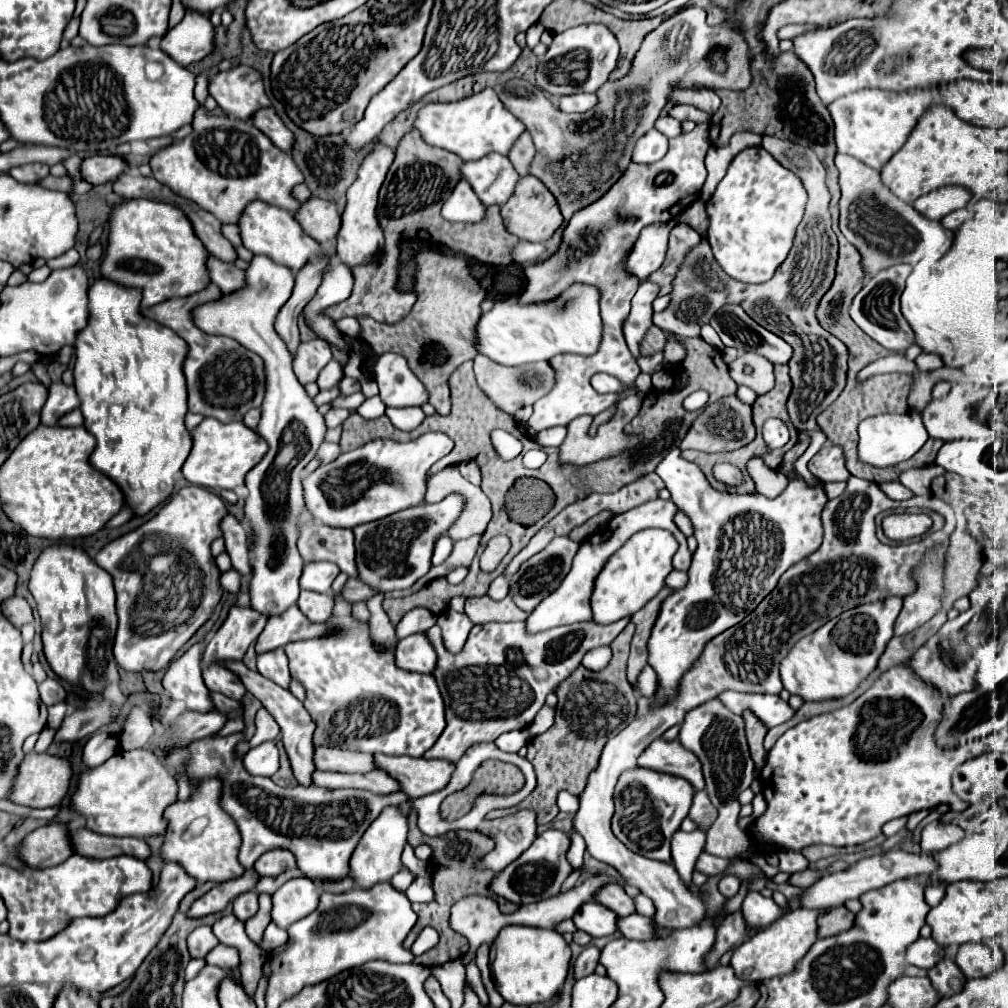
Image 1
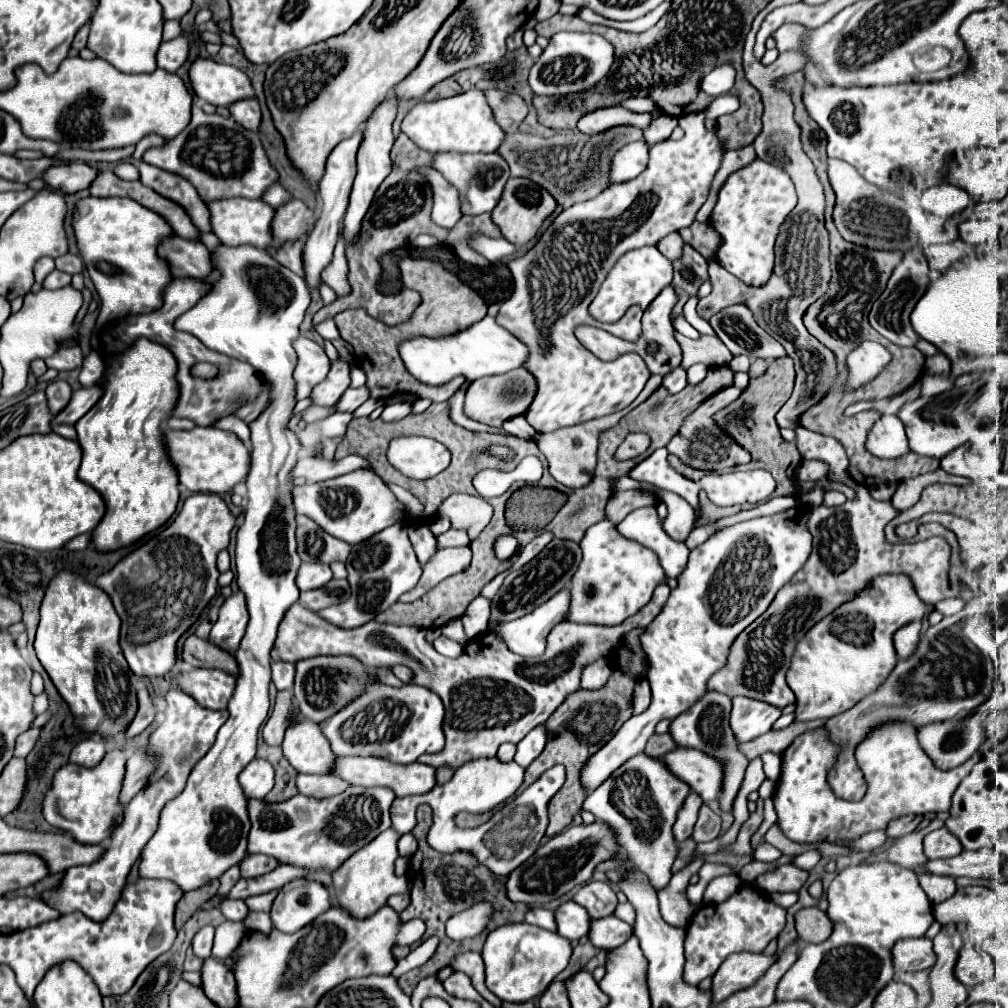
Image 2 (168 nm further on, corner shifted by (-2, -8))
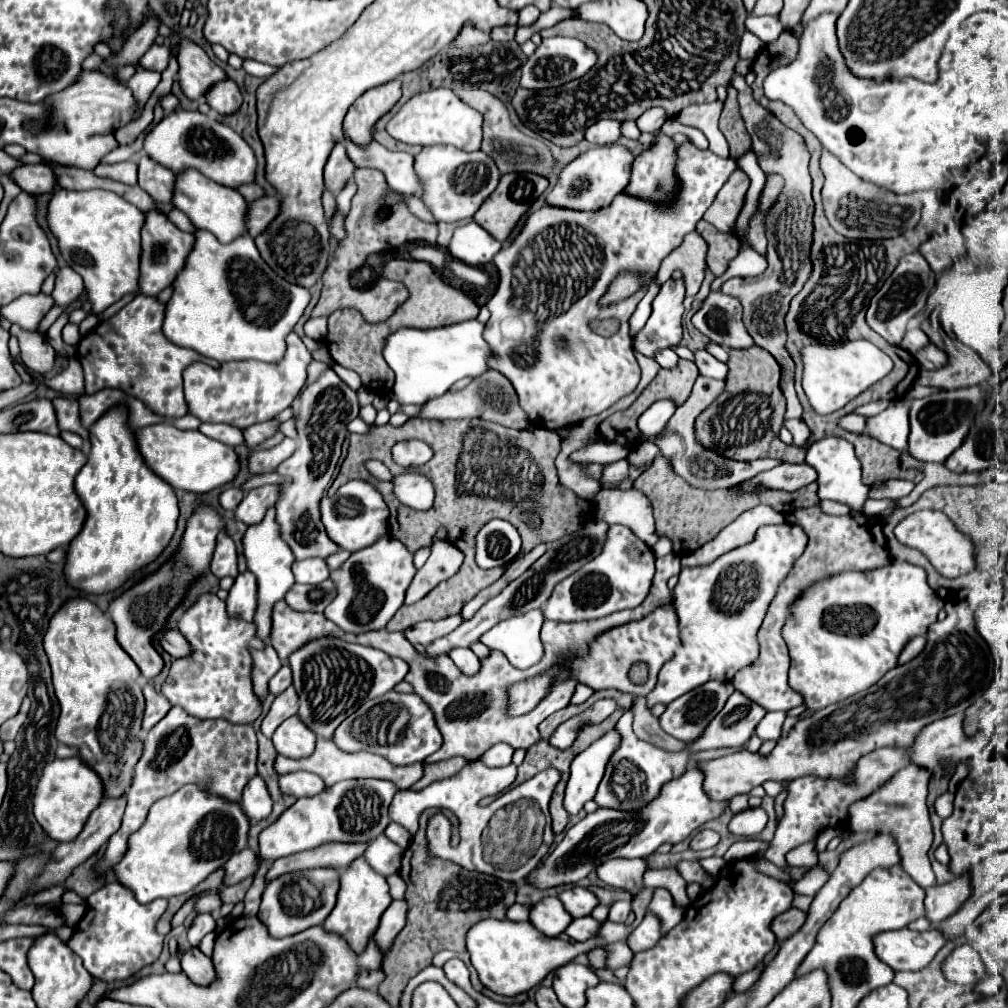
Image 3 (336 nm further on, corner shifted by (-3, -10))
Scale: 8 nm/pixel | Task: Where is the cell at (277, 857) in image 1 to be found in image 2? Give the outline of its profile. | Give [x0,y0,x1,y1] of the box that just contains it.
[238,854,278,878]

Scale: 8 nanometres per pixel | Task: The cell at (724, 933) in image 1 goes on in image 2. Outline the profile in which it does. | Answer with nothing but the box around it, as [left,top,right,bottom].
[684,884,786,986]

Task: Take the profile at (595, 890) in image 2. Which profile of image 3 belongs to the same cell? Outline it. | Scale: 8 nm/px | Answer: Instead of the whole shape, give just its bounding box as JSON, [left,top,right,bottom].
[559,886,599,918]

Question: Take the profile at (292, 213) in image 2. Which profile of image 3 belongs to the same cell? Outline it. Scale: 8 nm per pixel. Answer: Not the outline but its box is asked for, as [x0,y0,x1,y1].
[247,196,281,238]

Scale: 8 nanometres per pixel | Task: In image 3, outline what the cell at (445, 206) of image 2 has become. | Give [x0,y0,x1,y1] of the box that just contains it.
[347,140,421,198]

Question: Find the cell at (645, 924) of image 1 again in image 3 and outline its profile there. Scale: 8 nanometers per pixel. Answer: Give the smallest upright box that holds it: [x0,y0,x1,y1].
[565,916,601,942]

